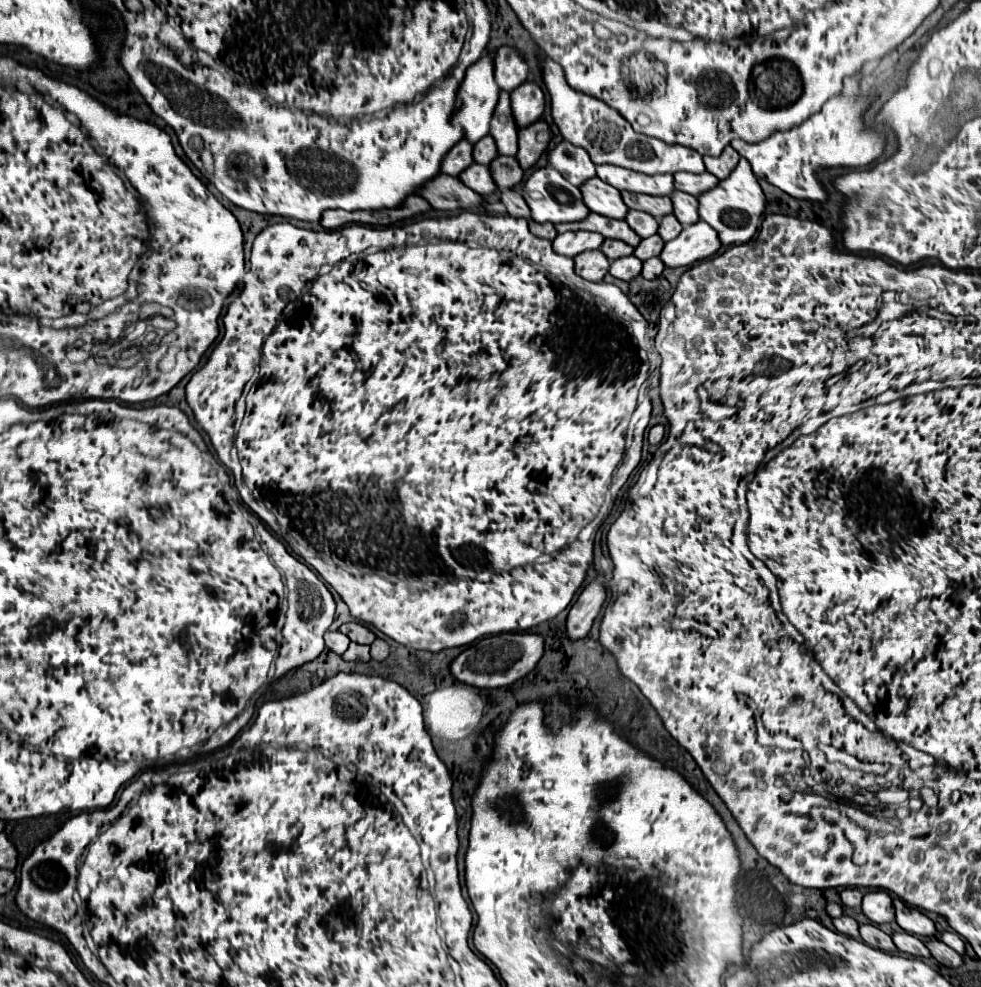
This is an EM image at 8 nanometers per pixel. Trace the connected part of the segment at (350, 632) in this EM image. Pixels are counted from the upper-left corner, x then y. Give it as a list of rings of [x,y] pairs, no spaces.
[[[359,622],[343,624],[339,630],[341,630],[345,636],[349,636],[353,642],[357,642],[357,644],[371,644],[371,642],[375,640],[375,634],[373,634],[367,626],[363,626],[363,624],[359,624]]]

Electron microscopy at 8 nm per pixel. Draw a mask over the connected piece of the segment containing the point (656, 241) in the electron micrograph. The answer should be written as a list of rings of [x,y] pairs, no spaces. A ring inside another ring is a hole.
[[[655,234],[655,236],[649,236],[649,238],[641,240],[633,254],[635,254],[639,260],[647,260],[647,258],[659,256],[659,250],[663,250],[663,244],[665,244],[665,242]]]

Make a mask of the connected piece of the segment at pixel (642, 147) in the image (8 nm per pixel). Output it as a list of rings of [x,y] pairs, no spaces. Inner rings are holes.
[[[541,54],[541,56],[537,56],[537,62],[541,66],[545,88],[549,90],[551,118],[553,118],[555,126],[559,128],[561,136],[567,142],[571,142],[573,146],[585,148],[589,152],[591,160],[595,162],[595,166],[613,164],[613,166],[629,168],[629,170],[643,172],[643,174],[675,174],[679,170],[693,172],[693,174],[705,172],[703,158],[695,150],[683,148],[683,146],[671,146],[671,144],[665,144],[663,140],[657,140],[657,138],[651,138],[645,134],[637,134],[631,128],[631,124],[619,112],[609,108],[605,102],[573,90],[565,82],[563,70],[551,58]]]

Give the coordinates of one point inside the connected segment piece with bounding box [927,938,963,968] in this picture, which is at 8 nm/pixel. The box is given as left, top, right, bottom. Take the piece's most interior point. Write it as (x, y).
(941, 952)

